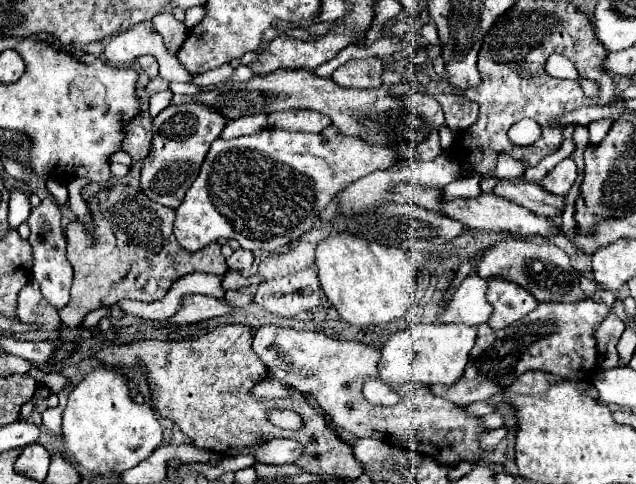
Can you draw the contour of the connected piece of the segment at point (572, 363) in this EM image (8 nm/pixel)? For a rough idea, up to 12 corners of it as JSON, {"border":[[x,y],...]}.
{"border":[[594,300],[480,324],[464,376],[430,392],[488,400],[526,370],[590,378]]}

